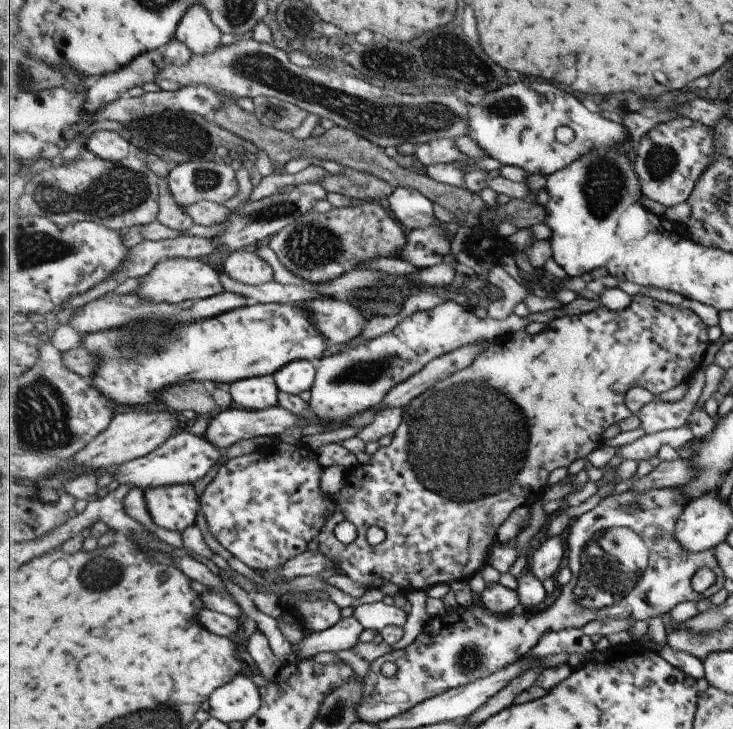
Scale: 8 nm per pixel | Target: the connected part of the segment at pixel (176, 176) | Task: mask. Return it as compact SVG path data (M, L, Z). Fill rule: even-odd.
M228 158L220 162L194 160L189 163L176 165L169 174L168 188L174 195L178 205L184 210L185 207L197 203L198 201L210 201L216 204L222 204L231 200L237 192L237 183L235 181L236 163Z

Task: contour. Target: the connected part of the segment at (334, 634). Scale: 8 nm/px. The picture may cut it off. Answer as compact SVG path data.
M351 616L343 618L335 627L322 632L312 631L296 646L298 660L313 659L321 652L352 649L366 630L361 622Z

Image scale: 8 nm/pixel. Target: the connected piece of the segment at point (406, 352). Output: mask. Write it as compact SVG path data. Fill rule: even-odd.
M446 301L431 310L416 312L378 338L318 360L316 382L309 401L311 410L329 424L333 421L336 424L344 423L358 413L377 407L395 386L406 382L427 364L446 353L481 341L500 340L517 330L524 330L532 322L549 324L553 319L573 316L565 314L567 306L569 304L526 317L519 317L514 313L510 318L501 321L489 316L485 319L479 318L473 312L472 305L465 307L455 301Z

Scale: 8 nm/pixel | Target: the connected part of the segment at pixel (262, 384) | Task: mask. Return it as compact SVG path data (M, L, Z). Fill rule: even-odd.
M273 375L244 379L226 389L236 404L249 411L263 411L279 405L280 389Z

